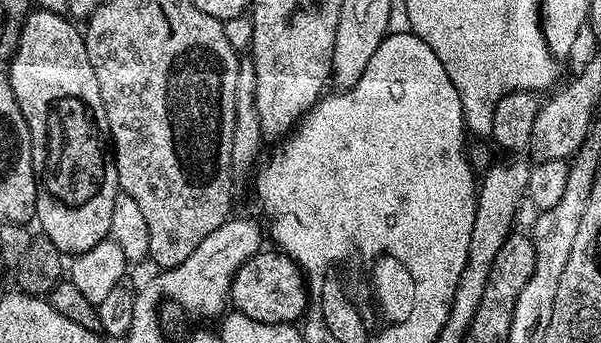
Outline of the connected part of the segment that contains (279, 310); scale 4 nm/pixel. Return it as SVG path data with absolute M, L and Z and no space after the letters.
M275 249L267 250L247 258L242 268L238 268L232 277L231 305L235 313L245 314L250 320L266 324L299 323L308 308L308 287L304 271L287 254Z

